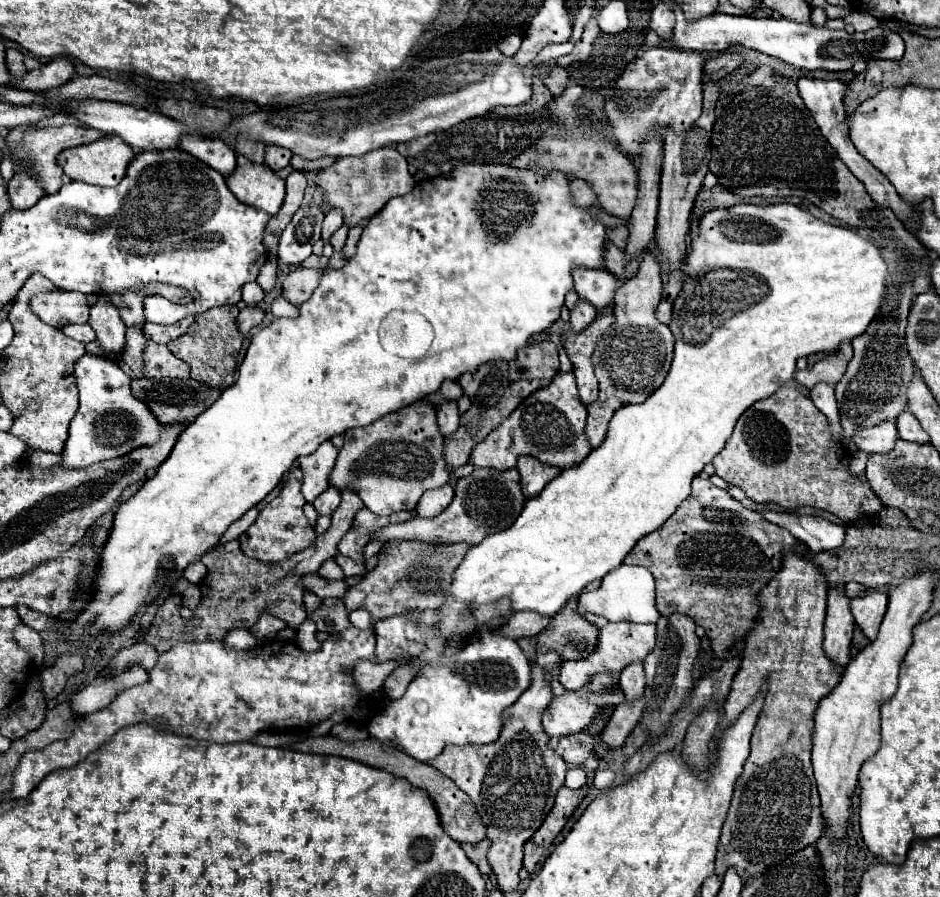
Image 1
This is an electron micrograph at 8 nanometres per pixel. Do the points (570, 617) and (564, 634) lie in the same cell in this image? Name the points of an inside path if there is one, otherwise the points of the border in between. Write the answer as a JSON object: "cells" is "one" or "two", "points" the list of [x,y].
{"cells":"one","points":[[568,626]]}

